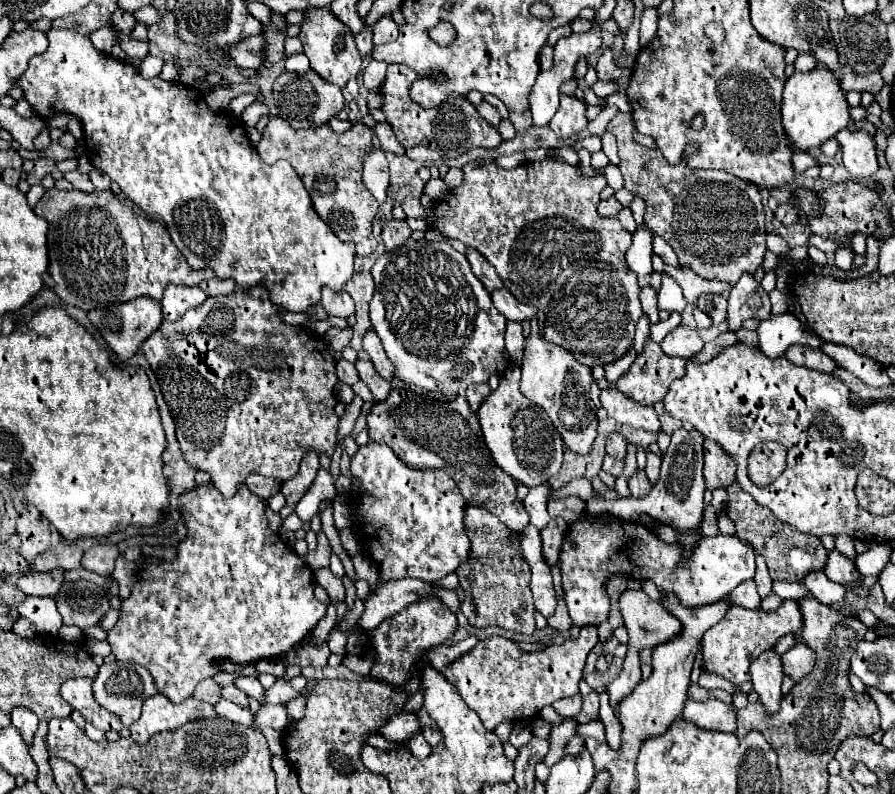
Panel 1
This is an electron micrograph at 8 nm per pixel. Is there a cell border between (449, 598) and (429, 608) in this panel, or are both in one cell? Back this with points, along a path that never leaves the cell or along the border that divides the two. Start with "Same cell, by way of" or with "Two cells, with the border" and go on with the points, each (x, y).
Two cells, with the border (364, 633), (379, 626), (384, 619), (398, 614), (401, 610), (407, 609), (407, 606), (414, 605), (415, 602), (426, 597), (440, 600), (456, 615)

